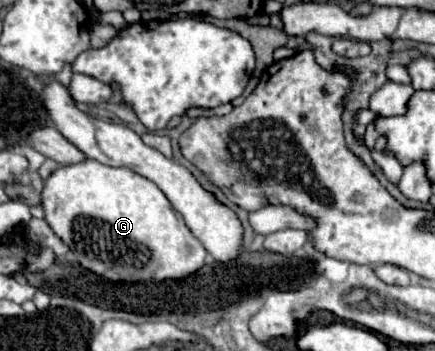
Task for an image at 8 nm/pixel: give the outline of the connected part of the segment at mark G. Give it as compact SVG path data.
M93 159L61 167L45 181L41 205L45 209L45 221L53 233L73 251L77 261L85 269L109 281L139 283L183 279L205 265L205 247L193 237L193 233L183 223L183 217L171 207L163 191L127 167L109 167Z

